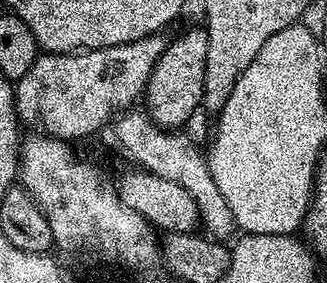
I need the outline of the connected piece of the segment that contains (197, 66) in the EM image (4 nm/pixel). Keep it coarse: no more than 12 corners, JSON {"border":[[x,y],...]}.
{"border":[[208,33],[169,43],[148,79],[146,111],[180,130],[201,107]]}

